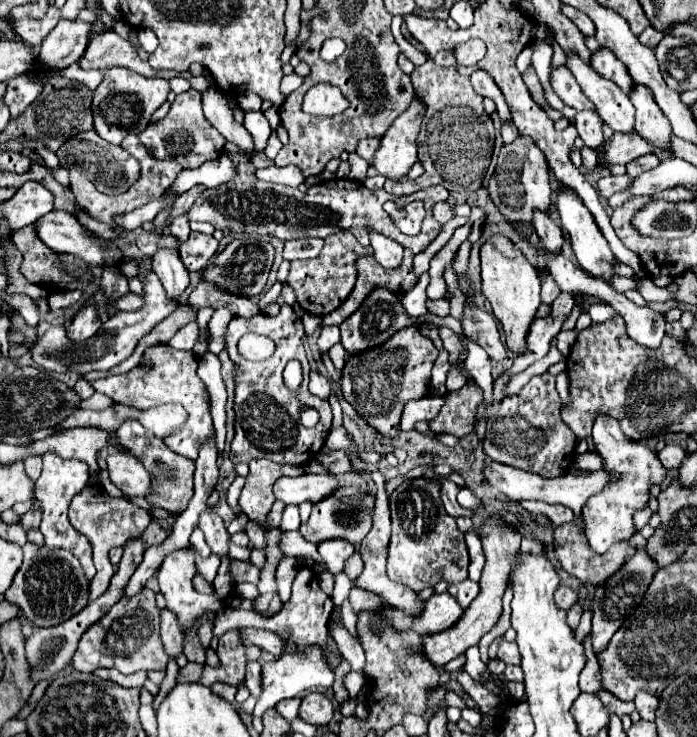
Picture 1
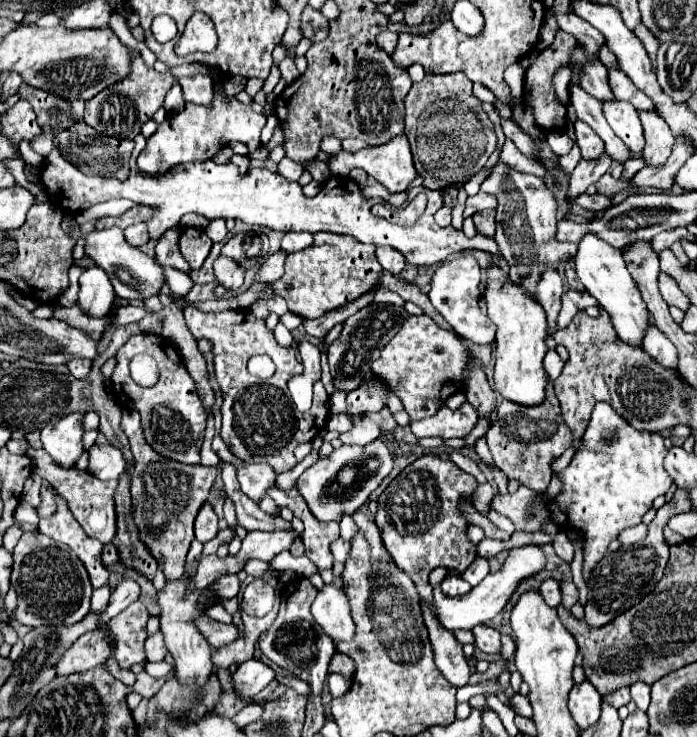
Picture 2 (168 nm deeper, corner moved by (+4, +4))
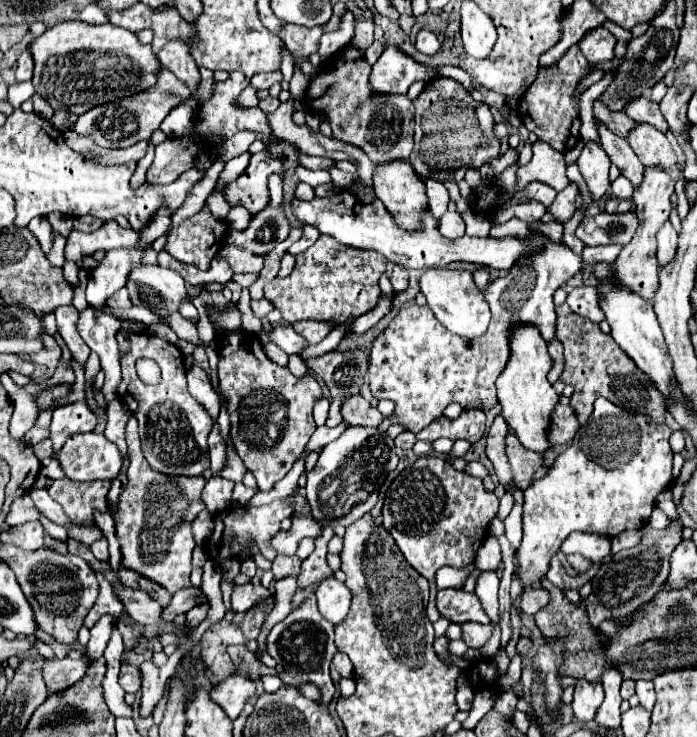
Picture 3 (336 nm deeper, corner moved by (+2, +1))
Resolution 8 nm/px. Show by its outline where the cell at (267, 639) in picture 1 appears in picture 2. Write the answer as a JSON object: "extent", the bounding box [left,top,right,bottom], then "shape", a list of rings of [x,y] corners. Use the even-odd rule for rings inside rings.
{"extent":[193,614,239,648],"shape":[[[201,614],[199,618],[195,618],[193,624],[195,624],[197,630],[201,632],[201,636],[203,636],[211,646],[215,646],[215,648],[225,646],[225,644],[237,640],[237,636],[239,636],[237,626],[215,622],[215,620],[211,620],[209,616],[205,616],[205,614]]]}

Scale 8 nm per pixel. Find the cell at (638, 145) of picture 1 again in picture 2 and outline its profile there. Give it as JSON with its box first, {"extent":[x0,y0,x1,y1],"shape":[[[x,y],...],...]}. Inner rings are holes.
{"extent":[567,156,613,202],"shape":[[[603,156],[601,160],[579,160],[579,164],[575,166],[575,170],[571,172],[569,178],[569,188],[567,188],[567,200],[573,202],[575,198],[579,198],[581,194],[585,194],[585,190],[595,184],[613,164],[613,160],[609,160],[609,156]]]}

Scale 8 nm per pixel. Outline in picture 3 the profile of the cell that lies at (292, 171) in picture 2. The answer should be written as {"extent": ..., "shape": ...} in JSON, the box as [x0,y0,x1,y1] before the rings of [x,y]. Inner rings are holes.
{"extent":[295,167,331,187],"shape":[[[297,167],[295,169],[295,177],[311,187],[317,187],[317,185],[323,185],[323,183],[331,183],[331,175],[329,171],[311,171],[311,169],[305,169],[305,167]]]}

